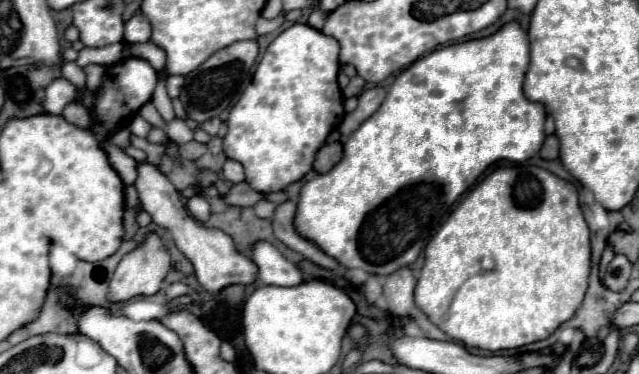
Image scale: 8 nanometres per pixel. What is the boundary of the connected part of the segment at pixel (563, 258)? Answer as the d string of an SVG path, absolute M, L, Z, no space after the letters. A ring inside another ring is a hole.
M529 164L503 166L503 168L489 172L481 184L477 184L473 190L469 190L461 198L461 202L455 206L455 210L449 214L449 218L441 224L437 234L425 246L425 264L421 268L421 276L419 276L419 282L415 288L415 304L447 336L461 340L465 346L481 348L481 350L489 350L489 352L515 350L515 348L521 348L521 346L527 346L531 342L551 336L559 324L563 324L565 320L569 320L575 314L575 310L579 308L579 304L585 296L585 290L587 290L589 270L591 270L591 240L589 240L589 228L587 228L583 212L579 208L577 188L569 180L563 180L539 166L529 166Z

